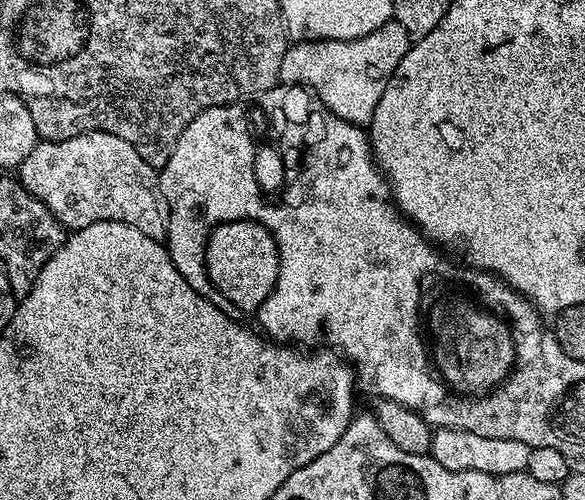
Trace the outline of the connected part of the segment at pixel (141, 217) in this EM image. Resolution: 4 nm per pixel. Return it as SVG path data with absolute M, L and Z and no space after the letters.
M83 133L65 141L37 140L34 151L18 166L18 180L58 219L65 230L75 231L99 221L117 221L138 227L142 235L163 242L167 235L168 204L159 190L157 170L126 139L109 133Z

